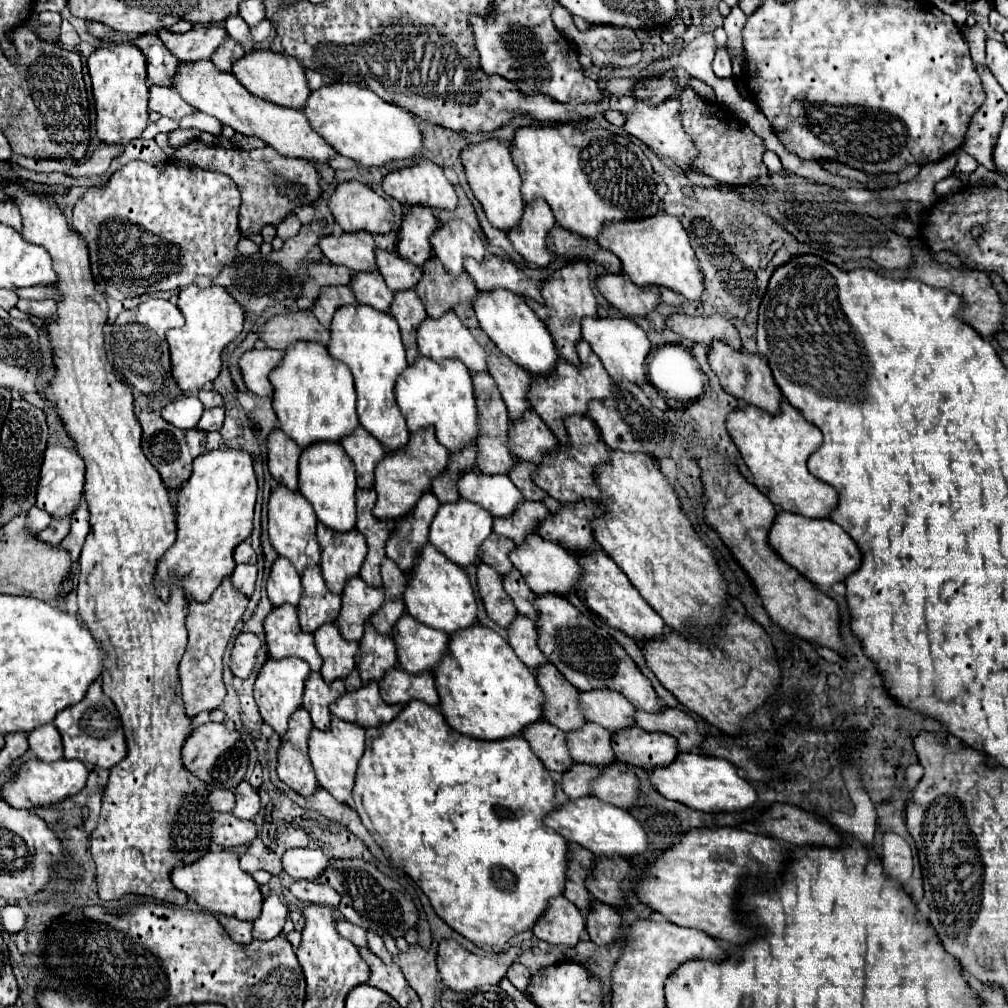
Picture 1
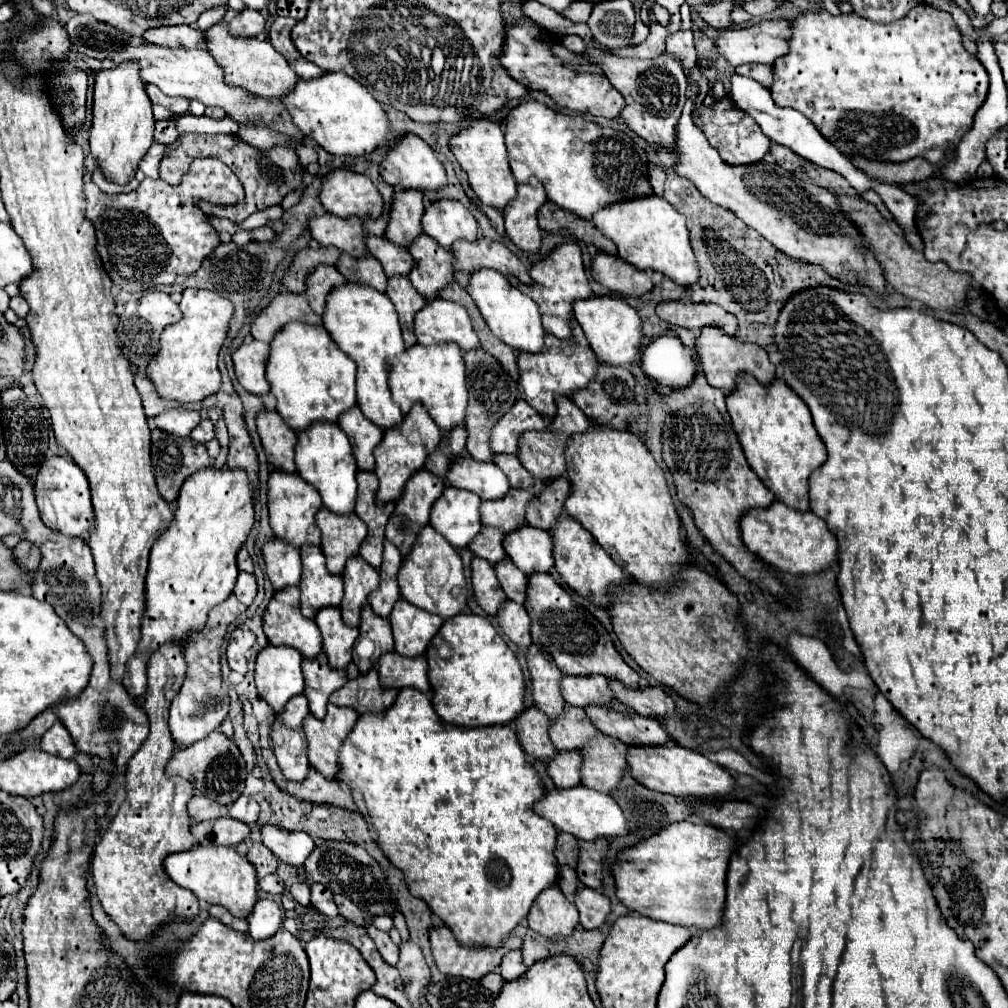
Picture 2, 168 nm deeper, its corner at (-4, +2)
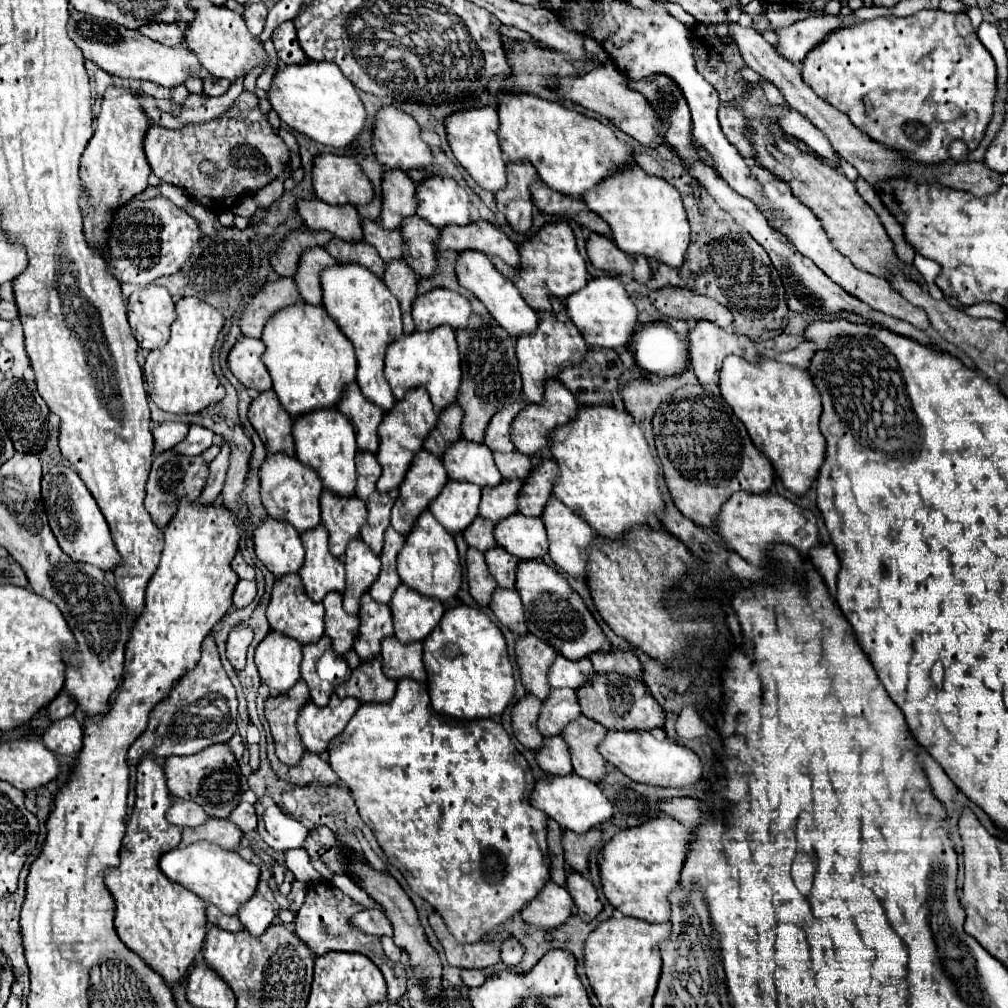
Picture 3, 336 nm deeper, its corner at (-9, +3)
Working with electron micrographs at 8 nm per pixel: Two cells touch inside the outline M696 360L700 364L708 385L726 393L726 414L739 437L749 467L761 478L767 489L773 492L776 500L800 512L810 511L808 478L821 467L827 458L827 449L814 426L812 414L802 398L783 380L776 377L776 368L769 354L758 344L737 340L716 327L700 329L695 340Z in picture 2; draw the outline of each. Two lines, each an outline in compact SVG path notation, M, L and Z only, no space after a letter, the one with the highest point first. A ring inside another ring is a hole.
M705 326L700 329L699 336L695 340L696 360L700 364L704 378L708 385L719 388L723 393L728 393L735 388L735 379L738 373L752 374L757 381L765 384L771 383L776 378L776 368L771 363L769 354L758 344L737 340L716 327Z
M738 373L735 388L726 393L726 414L739 437L749 467L761 478L767 489L773 492L776 500L800 512L810 511L808 478L821 467L827 458L827 449L814 426L812 414L802 398L783 380L776 377L769 384L757 381L752 374Z

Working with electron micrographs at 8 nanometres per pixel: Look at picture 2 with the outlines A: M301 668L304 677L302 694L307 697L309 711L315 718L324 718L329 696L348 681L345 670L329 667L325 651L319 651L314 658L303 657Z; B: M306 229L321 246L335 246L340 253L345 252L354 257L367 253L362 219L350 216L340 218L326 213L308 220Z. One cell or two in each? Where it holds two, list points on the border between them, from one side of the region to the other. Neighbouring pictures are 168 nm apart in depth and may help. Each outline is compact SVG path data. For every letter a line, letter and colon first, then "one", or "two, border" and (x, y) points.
A: one
B: one

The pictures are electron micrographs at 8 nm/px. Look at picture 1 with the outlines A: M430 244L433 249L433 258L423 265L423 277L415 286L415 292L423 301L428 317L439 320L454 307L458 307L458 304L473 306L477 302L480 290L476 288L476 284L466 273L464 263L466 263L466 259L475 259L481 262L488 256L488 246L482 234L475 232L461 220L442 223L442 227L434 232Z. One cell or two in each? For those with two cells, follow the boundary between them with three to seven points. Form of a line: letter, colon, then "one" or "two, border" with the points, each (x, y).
A: two, border (433, 258), (438, 260), (443, 269), (452, 278), (457, 278), (465, 273)

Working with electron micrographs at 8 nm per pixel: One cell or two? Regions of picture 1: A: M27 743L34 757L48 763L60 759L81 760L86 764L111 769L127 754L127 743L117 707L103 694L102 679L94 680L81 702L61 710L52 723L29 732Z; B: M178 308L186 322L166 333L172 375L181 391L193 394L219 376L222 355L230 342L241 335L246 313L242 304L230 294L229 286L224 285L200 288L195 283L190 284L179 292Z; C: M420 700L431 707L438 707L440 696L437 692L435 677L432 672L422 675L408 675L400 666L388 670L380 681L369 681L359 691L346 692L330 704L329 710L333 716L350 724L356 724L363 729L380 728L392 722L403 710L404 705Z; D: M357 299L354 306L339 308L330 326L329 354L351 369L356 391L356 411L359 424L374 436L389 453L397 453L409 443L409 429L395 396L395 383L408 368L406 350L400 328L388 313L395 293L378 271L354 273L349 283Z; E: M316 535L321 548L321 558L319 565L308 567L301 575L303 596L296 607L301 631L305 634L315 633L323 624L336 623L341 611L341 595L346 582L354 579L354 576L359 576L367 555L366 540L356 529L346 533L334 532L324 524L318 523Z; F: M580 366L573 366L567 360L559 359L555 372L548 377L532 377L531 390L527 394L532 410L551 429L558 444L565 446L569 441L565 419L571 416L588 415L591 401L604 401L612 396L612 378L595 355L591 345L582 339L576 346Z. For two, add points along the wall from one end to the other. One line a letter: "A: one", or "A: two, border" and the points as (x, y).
A: two, border (52, 722), (62, 740), (64, 758)
B: one
C: two, border (378, 681), (379, 695), (387, 703), (403, 705)
D: two, border (358, 303), (364, 303), (375, 310), (387, 313)
E: two, border (319, 565), (324, 584), (331, 591), (340, 595)
F: one

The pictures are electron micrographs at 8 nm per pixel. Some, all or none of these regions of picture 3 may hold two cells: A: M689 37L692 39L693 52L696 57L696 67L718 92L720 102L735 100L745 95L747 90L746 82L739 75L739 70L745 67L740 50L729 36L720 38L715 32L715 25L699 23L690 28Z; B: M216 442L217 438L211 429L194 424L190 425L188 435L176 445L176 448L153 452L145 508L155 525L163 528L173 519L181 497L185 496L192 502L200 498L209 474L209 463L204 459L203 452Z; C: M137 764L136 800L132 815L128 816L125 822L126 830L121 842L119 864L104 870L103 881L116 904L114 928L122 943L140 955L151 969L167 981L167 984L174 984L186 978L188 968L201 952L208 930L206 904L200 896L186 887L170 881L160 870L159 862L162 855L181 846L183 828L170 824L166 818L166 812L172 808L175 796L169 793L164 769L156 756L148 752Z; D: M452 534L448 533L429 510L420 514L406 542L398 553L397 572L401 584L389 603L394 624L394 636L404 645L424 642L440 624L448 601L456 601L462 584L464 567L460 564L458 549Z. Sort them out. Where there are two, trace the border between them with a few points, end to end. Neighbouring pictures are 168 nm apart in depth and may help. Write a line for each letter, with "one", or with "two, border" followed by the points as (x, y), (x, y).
A: one
B: two, border (175, 449), (188, 455), (202, 454)
C: one
D: two, border (401, 583), (403, 582), (425, 596), (436, 598), (445, 605)

